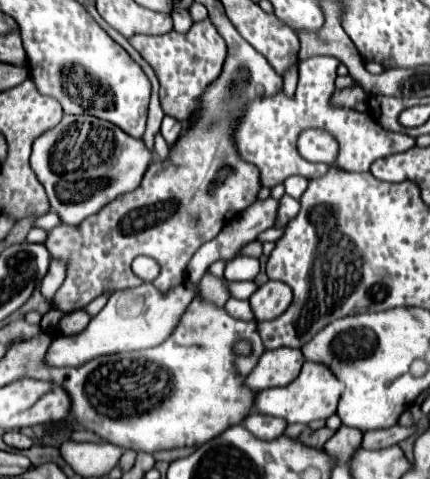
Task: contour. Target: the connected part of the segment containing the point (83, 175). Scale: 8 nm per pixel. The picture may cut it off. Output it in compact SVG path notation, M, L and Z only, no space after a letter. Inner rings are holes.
M63 115L59 125L35 139L31 169L45 187L53 211L83 213L83 219L87 219L117 195L129 193L141 183L149 155L141 139L125 135L109 121L91 115Z

